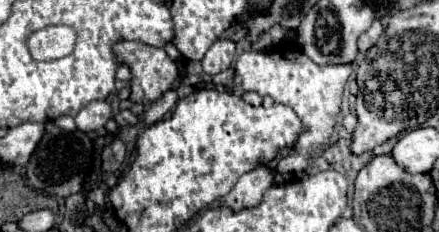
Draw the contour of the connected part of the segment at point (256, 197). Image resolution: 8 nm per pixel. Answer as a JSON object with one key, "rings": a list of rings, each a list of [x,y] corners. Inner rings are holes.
{"rings":[[[264,163],[258,165],[256,169],[244,173],[238,183],[232,187],[232,191],[224,197],[224,203],[232,209],[232,211],[240,211],[246,207],[254,207],[260,203],[262,193],[274,183],[274,173],[270,171],[270,167],[266,167]]]}

